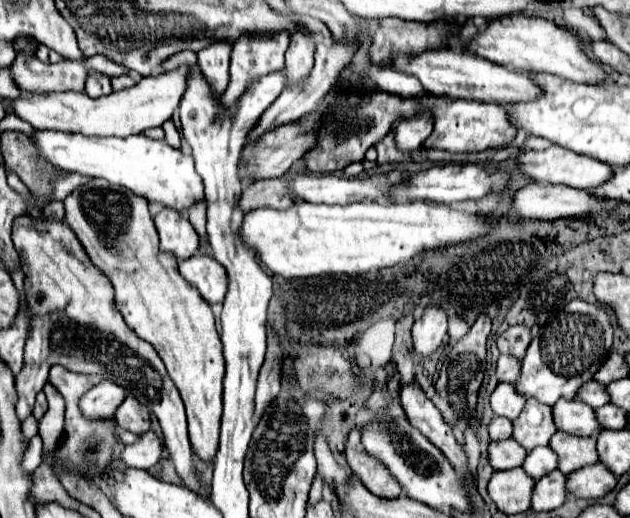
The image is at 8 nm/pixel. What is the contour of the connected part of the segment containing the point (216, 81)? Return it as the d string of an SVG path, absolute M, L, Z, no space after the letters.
M214 41L210 47L198 53L198 65L206 79L212 83L214 93L224 93L228 85L228 63L230 63L230 41Z

